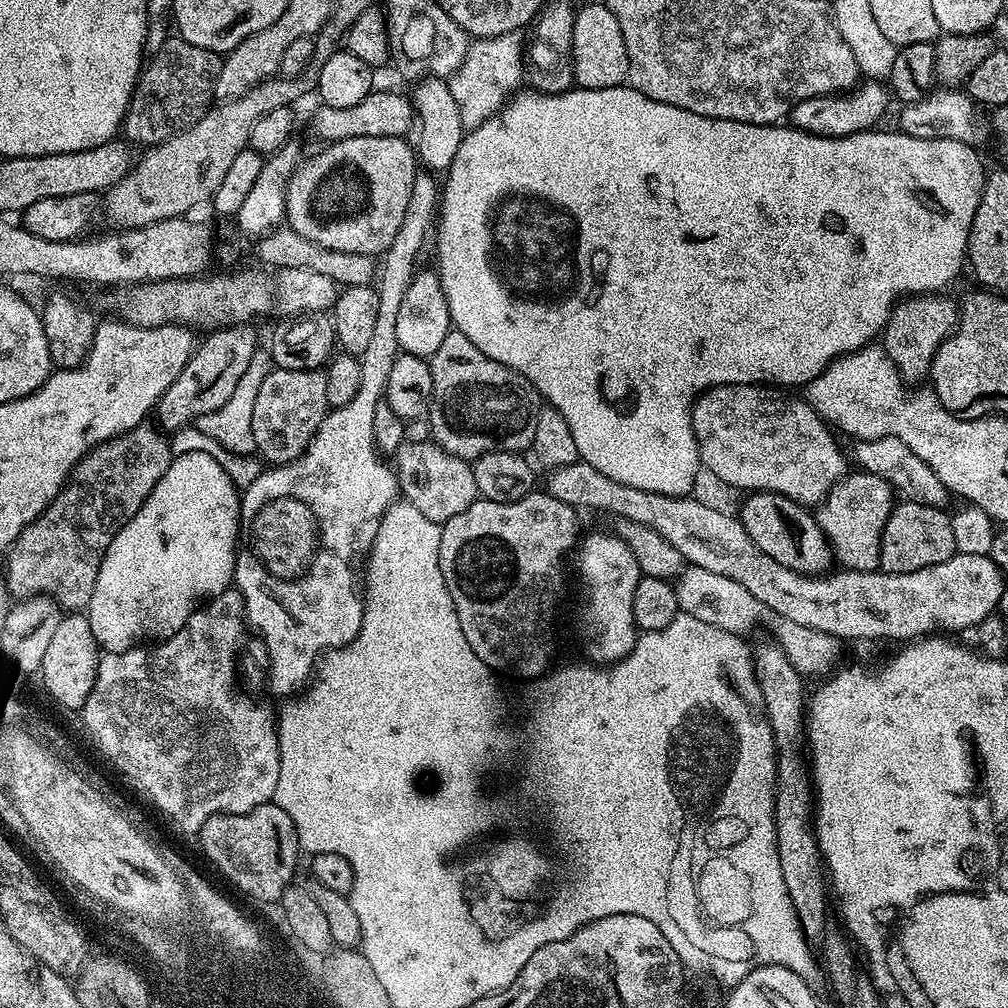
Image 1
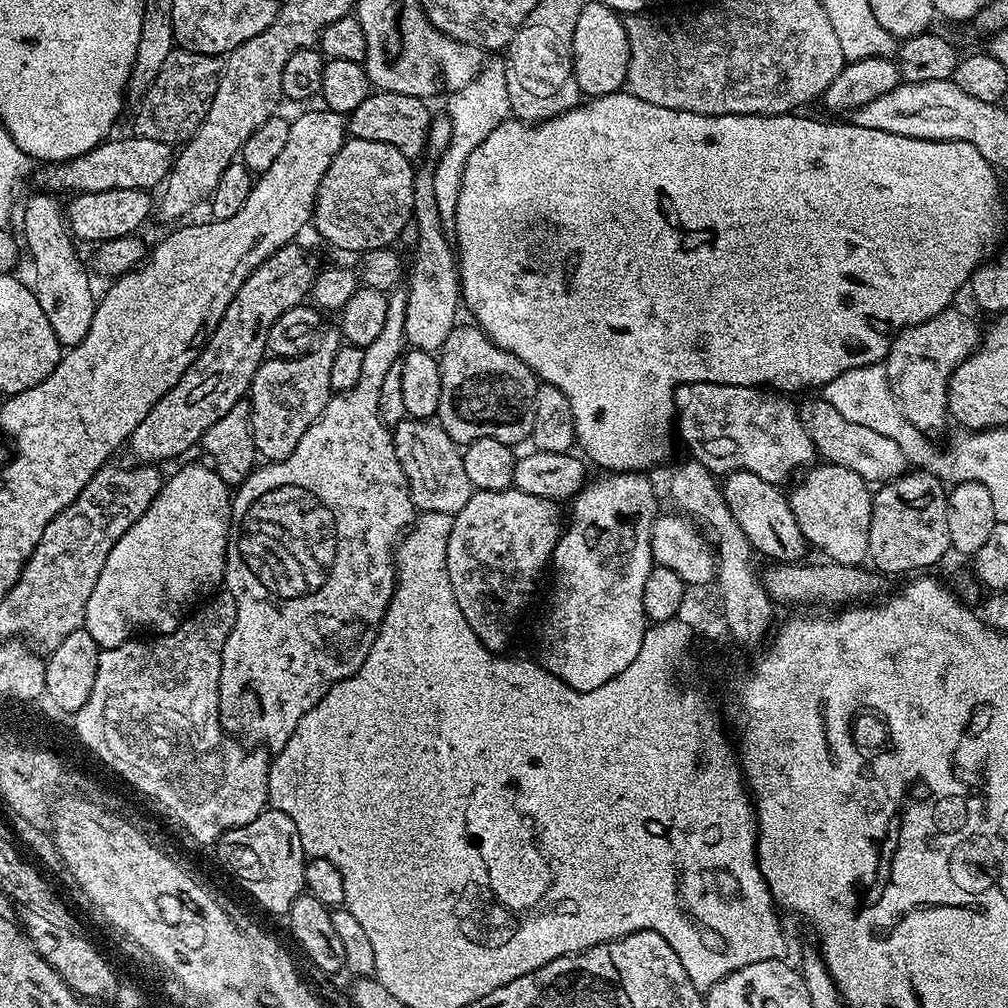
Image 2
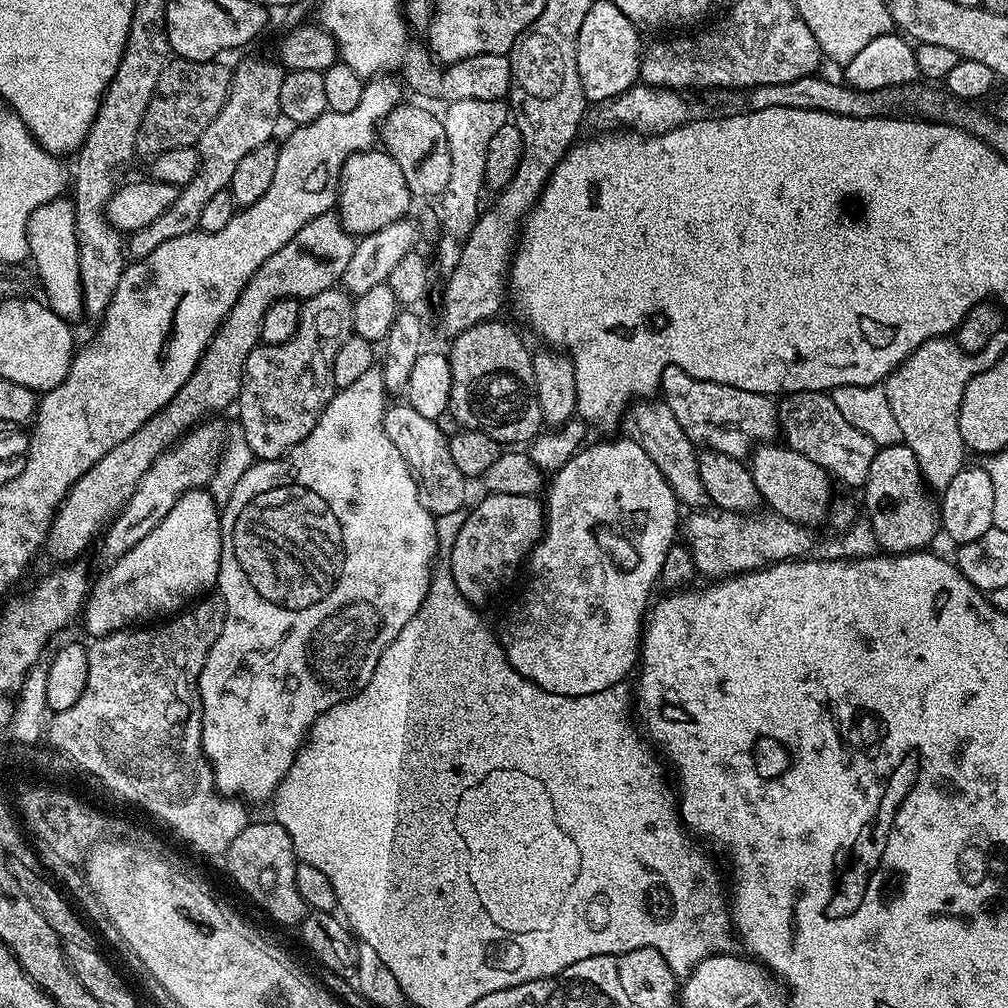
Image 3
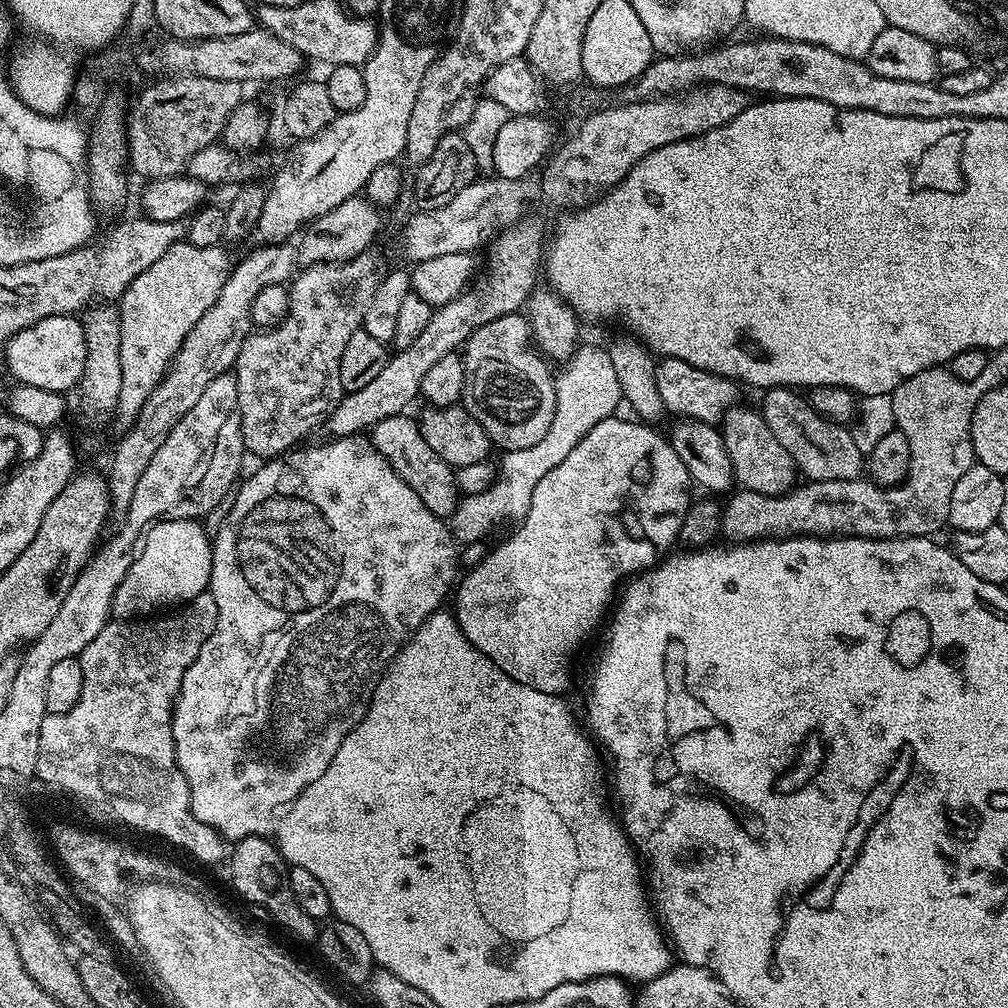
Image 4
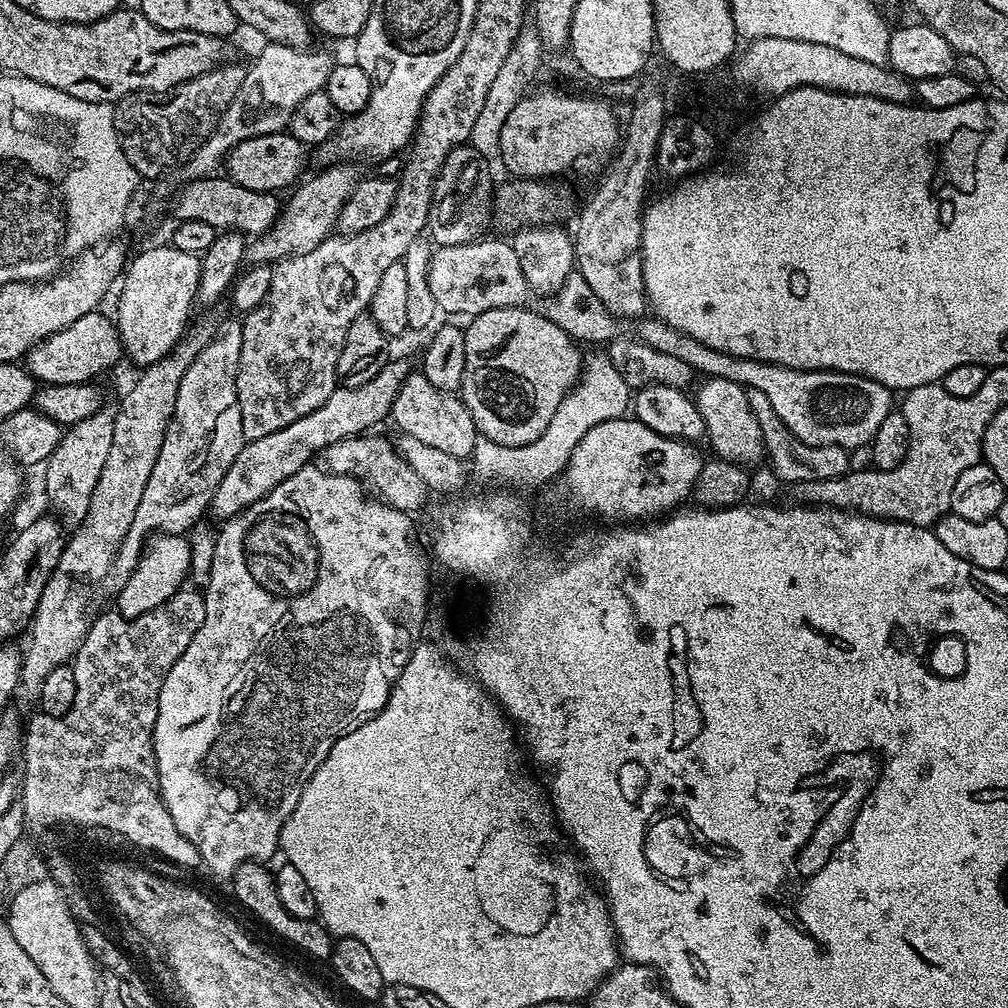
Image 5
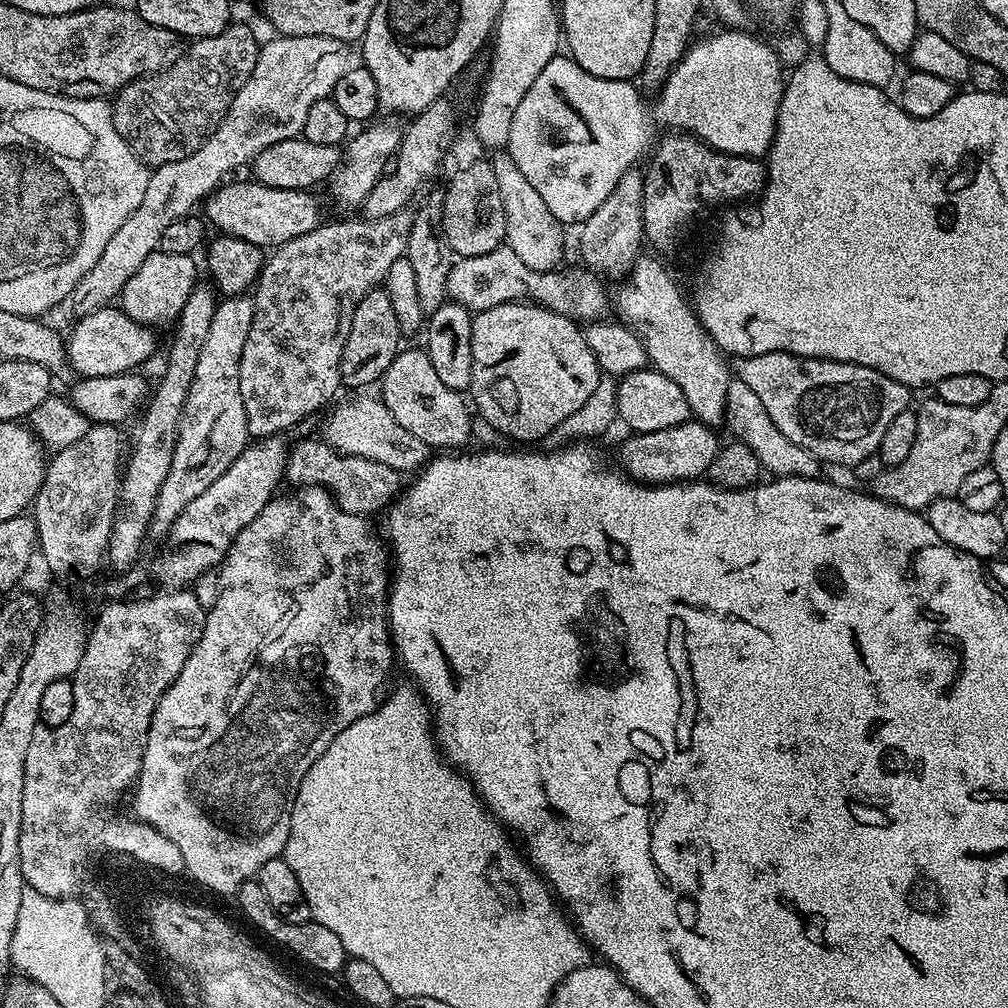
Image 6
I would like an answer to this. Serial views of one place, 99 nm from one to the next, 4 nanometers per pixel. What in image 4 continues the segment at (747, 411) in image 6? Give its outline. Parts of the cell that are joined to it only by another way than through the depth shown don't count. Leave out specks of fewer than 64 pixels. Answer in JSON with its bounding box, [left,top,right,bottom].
[758,388,865,480]

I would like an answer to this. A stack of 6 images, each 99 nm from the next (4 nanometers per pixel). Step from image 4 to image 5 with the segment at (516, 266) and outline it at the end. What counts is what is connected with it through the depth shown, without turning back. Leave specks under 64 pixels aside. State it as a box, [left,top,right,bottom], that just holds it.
[210,358,410,522]

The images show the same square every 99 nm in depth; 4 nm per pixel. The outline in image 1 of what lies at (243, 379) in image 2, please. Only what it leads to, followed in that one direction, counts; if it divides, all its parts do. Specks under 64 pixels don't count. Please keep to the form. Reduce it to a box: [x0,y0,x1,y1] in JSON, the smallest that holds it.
[154,326,258,434]

